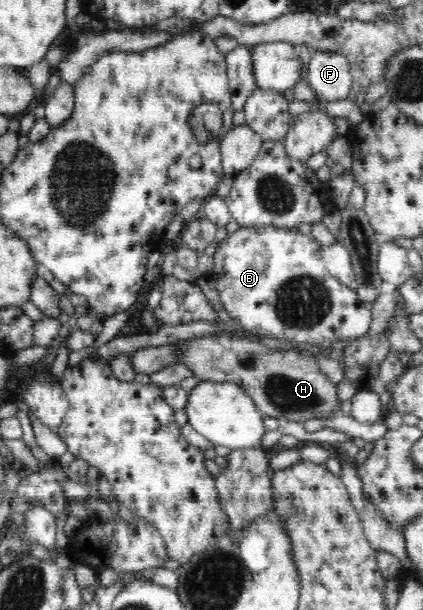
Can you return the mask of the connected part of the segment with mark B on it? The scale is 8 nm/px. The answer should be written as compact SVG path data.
M259 226L259 227L240 227L237 231L229 234L225 239L218 243L213 263L213 272L211 278L215 282L215 288L219 293L219 299L223 304L223 308L227 313L236 320L243 330L252 333L253 336L263 338L278 338L279 340L287 340L289 343L309 343L317 347L331 347L333 343L342 340L351 340L366 335L370 331L373 320L374 303L364 303L359 300L359 295L354 291L353 287L345 286L335 277L331 276L322 260L321 244L317 243L313 234L304 235L299 230L289 230L287 228L279 228L275 226Z

